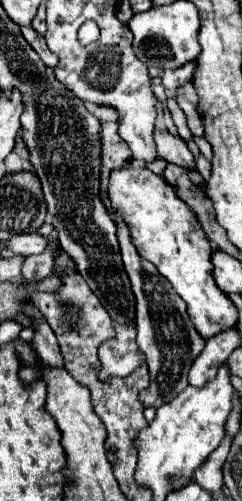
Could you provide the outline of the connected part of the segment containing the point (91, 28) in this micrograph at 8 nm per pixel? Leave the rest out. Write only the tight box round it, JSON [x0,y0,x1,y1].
[78,21,100,47]

